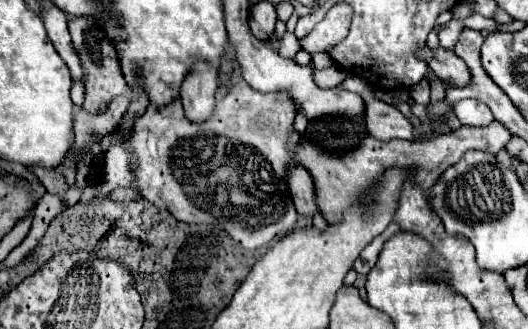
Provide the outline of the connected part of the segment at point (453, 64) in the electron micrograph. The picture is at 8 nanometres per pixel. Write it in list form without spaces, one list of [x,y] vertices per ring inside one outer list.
[[[438,46],[434,52],[424,48],[422,56],[444,84],[454,88],[464,88],[466,84],[470,84],[470,70],[466,68],[466,64],[462,64],[462,58],[458,58],[454,52],[442,50]]]

